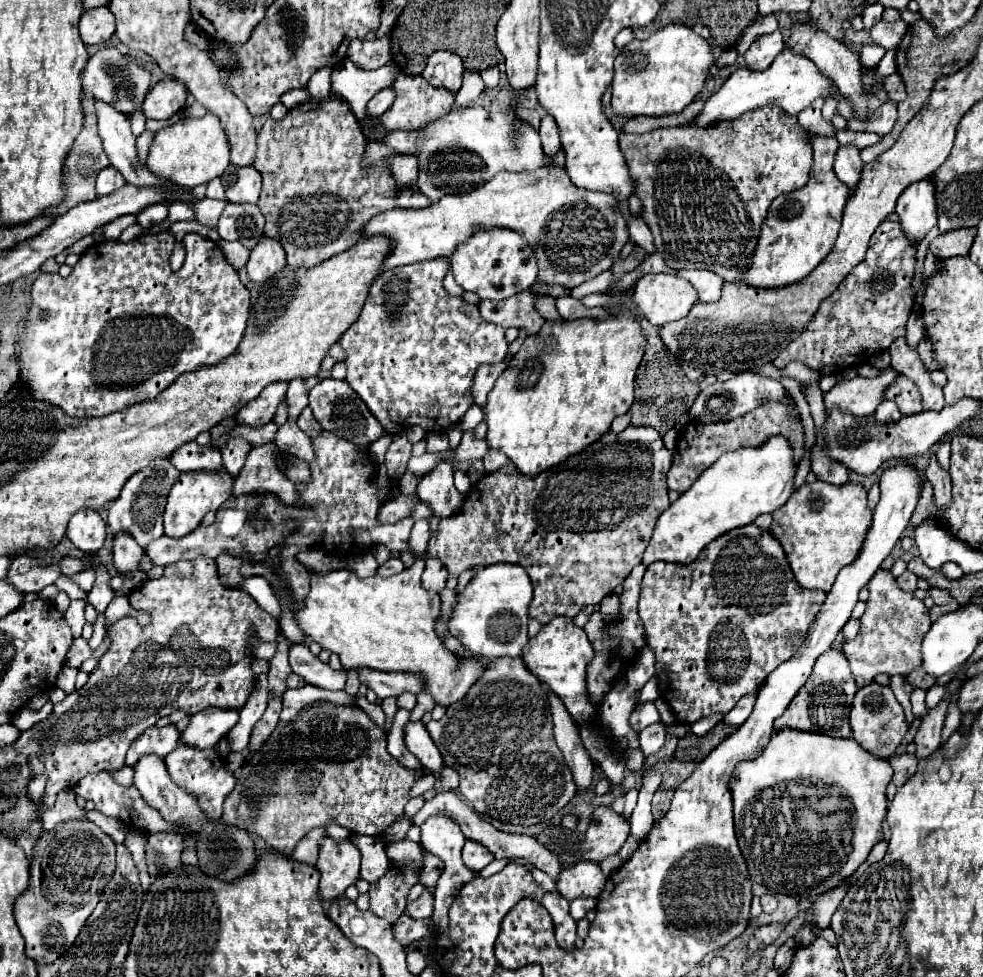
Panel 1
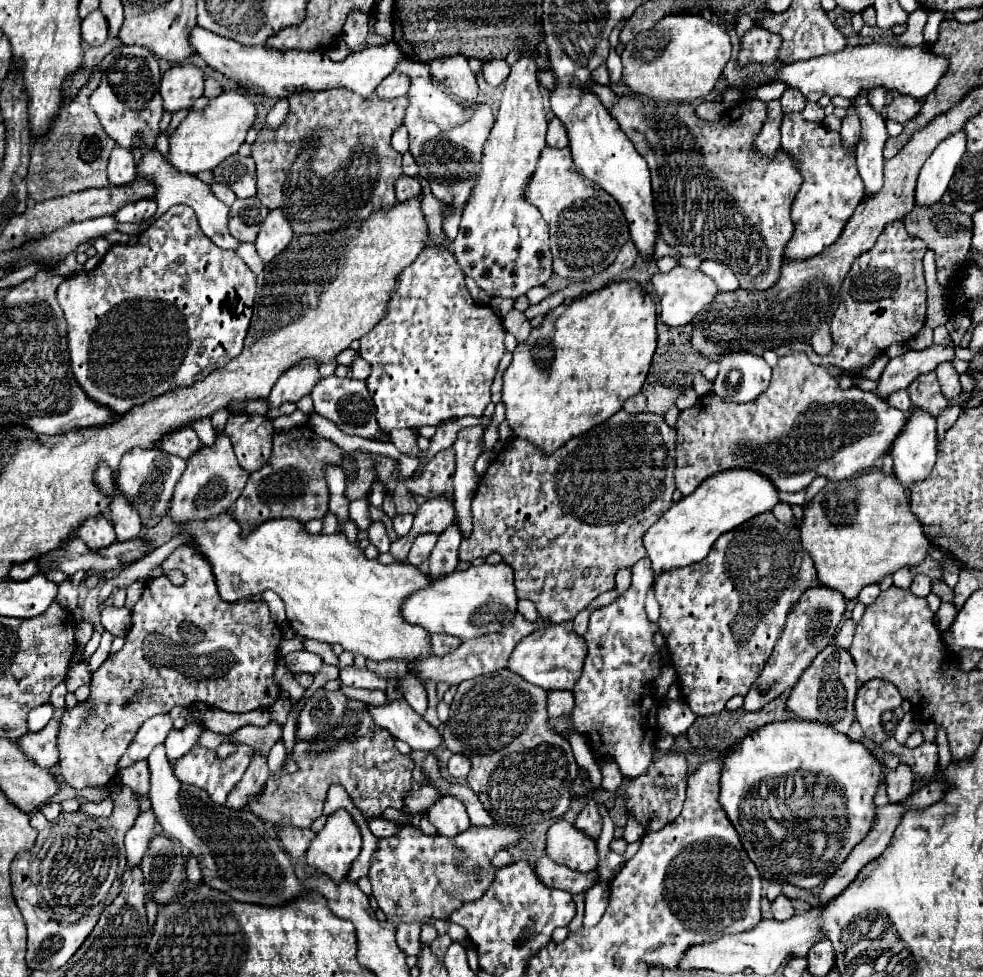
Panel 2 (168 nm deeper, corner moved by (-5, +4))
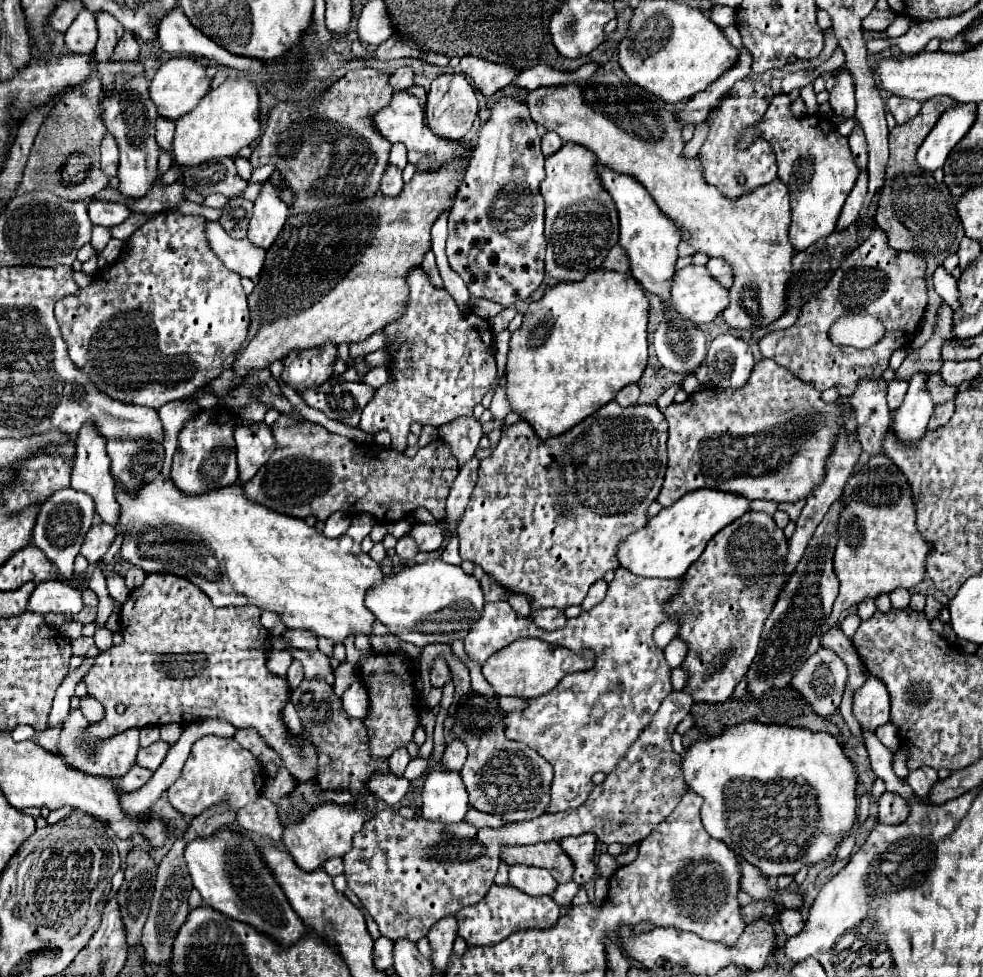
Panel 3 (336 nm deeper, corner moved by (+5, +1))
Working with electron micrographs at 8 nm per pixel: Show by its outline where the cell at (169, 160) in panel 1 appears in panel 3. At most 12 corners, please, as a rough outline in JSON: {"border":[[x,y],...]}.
{"border":[[226,79],[176,121],[172,157],[234,157],[260,135],[258,89]]}

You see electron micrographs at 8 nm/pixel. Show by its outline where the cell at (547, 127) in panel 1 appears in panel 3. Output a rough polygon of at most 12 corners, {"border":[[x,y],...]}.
{"border":[[554,131],[542,137],[542,153],[552,155],[562,147]]}

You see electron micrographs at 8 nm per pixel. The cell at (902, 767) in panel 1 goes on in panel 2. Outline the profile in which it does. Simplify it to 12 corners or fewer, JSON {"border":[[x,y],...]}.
{"border":[[900,764],[886,776],[890,802],[912,794],[912,772]]}

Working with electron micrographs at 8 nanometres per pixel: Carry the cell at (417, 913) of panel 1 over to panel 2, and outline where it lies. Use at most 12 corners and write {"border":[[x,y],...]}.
{"border":[[400,924],[396,944],[416,956],[420,948],[420,924]]}

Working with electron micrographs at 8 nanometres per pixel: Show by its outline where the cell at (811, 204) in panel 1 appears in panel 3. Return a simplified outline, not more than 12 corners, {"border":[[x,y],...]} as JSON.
{"border":[[772,99],[757,135],[790,191],[796,251],[834,233],[858,167],[822,115]]}

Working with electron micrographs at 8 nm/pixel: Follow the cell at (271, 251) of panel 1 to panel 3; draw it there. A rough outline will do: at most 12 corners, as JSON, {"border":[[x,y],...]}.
{"border":[[266,181],[248,239],[268,249],[282,231],[288,205]]}

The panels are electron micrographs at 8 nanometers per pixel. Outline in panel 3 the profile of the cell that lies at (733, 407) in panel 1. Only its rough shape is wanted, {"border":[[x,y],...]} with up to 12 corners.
{"border":[[718,335],[706,355],[714,387],[740,389],[750,379],[750,345]]}

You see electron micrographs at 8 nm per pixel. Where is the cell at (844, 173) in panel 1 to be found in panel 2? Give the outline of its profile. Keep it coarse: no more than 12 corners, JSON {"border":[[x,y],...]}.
{"border":[[846,108],[840,136],[846,148],[860,140],[860,116]]}

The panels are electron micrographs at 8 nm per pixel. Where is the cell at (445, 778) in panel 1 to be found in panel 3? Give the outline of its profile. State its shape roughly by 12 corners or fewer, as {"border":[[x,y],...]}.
{"border":[[460,739],[448,743],[442,765],[460,771],[466,761],[466,745]]}

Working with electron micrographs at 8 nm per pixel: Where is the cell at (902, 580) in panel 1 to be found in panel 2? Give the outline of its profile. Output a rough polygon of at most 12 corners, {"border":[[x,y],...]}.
{"border":[[914,576],[910,592],[914,596],[930,594],[930,578]]}

